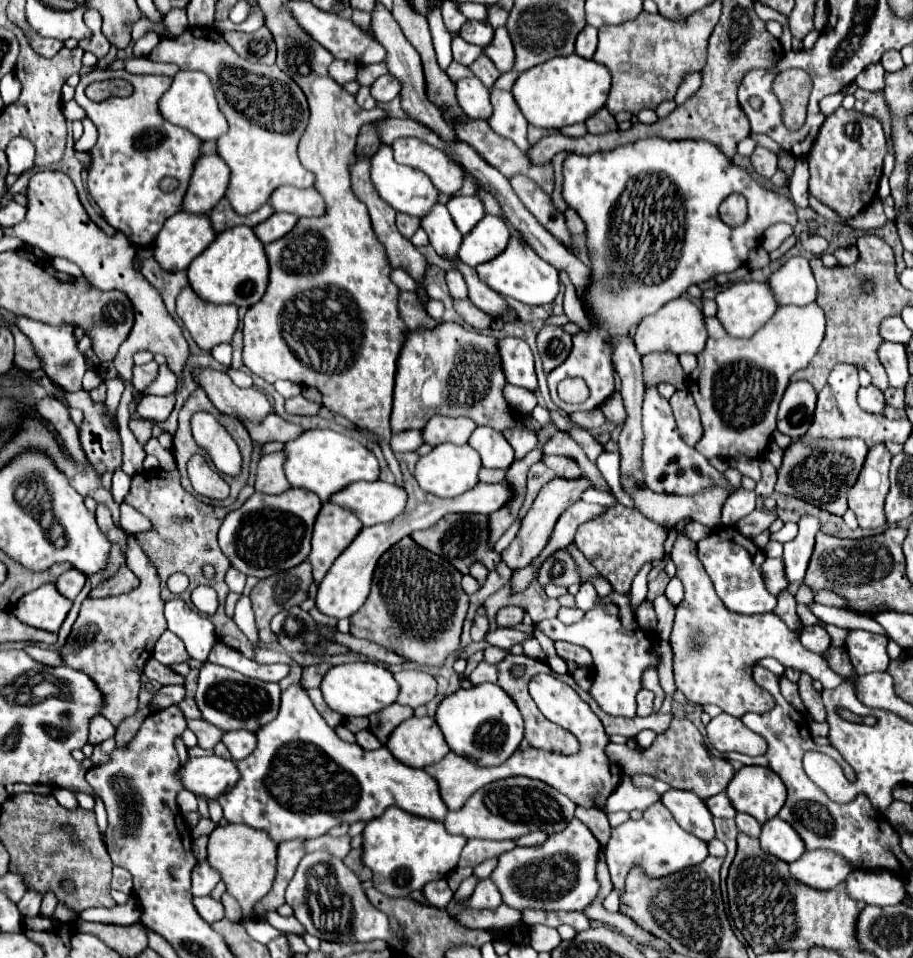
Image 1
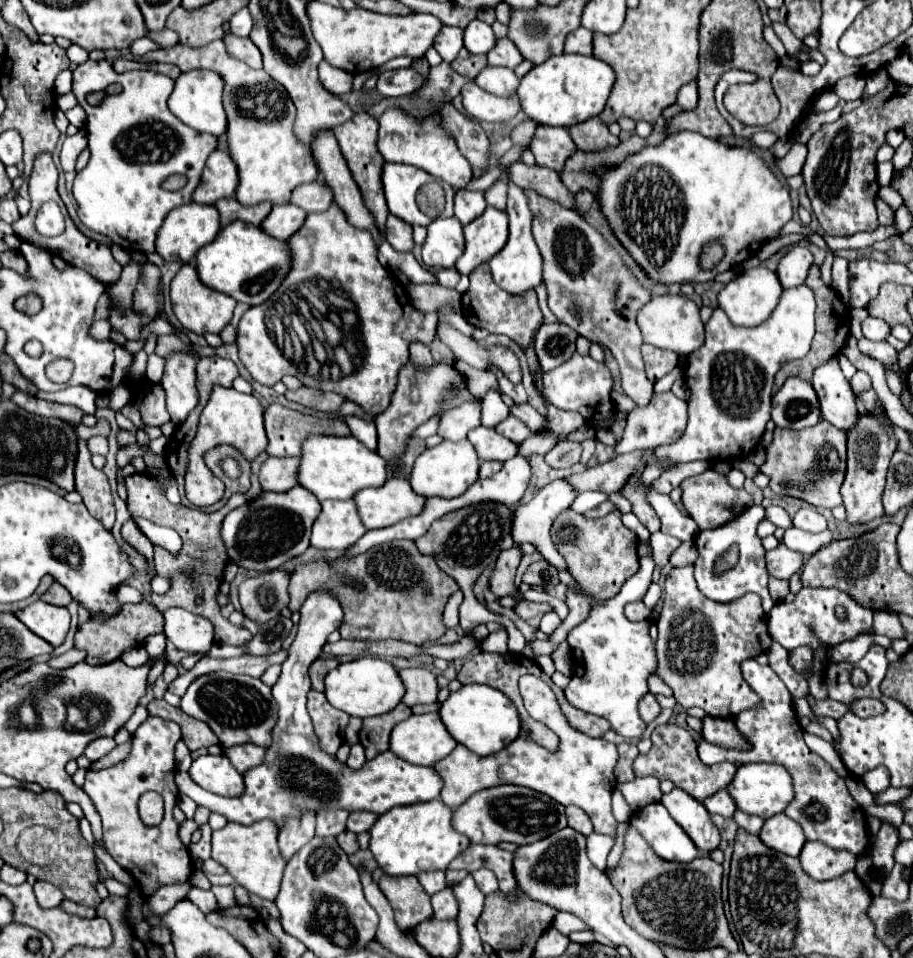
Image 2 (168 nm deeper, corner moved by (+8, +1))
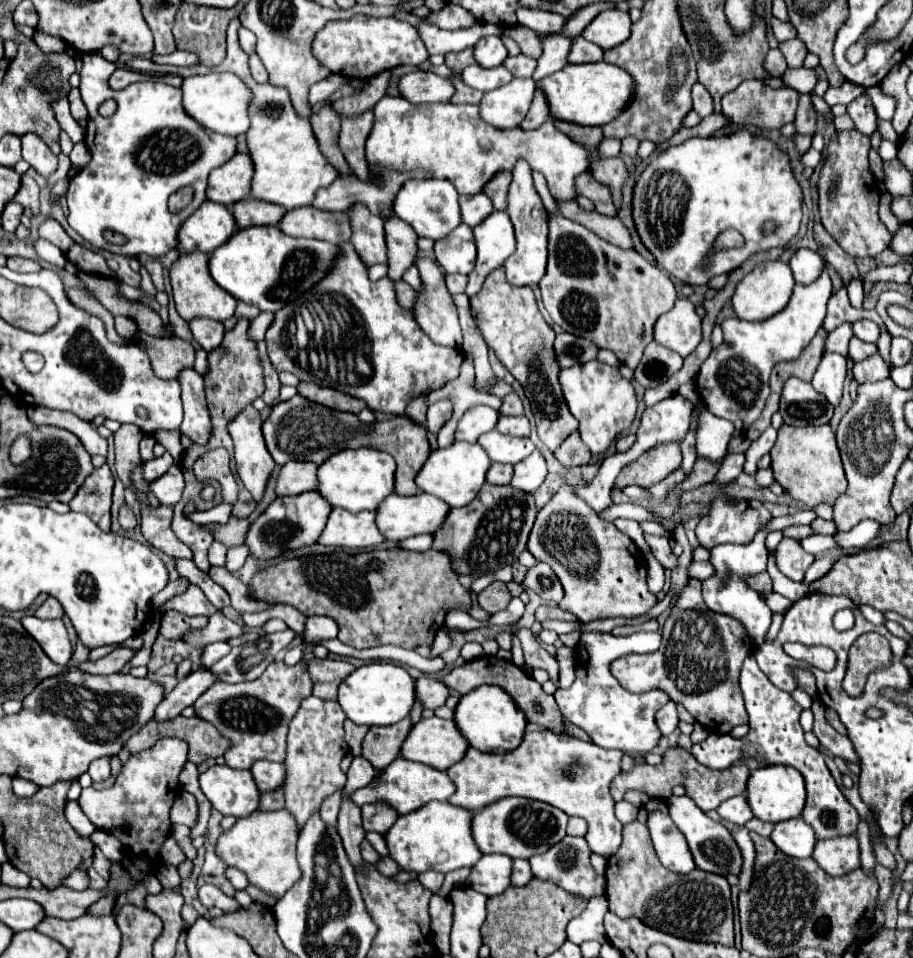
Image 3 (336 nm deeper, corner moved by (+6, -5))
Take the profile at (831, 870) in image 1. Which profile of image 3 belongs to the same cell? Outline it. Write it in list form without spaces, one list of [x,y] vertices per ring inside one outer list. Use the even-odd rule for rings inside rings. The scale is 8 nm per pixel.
[[[856,834],[838,836],[830,840],[818,840],[812,858],[830,874],[846,874],[860,868],[860,846]]]

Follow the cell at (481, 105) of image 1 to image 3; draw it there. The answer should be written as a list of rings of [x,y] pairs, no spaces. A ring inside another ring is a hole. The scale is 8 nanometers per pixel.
[[[514,78],[512,82],[486,92],[480,102],[480,114],[498,128],[516,128],[526,118],[536,84],[530,78]]]

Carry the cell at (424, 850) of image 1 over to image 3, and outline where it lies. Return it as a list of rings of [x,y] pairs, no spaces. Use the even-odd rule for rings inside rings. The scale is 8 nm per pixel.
[[[428,802],[416,812],[400,816],[394,826],[386,832],[386,842],[390,850],[390,858],[394,858],[402,870],[408,872],[452,872],[458,868],[472,868],[482,852],[478,850],[472,838],[472,812],[460,806],[452,806],[450,802]]]

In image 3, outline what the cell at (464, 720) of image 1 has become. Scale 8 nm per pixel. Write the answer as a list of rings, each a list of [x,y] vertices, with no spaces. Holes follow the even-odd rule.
[[[480,686],[480,688],[472,690],[470,694],[462,696],[456,706],[454,720],[460,728],[460,732],[468,738],[470,746],[474,746],[480,752],[514,750],[522,742],[522,736],[524,736],[524,730],[528,724],[524,712],[518,710],[514,700],[510,698],[510,694],[506,690],[502,690],[500,686]]]

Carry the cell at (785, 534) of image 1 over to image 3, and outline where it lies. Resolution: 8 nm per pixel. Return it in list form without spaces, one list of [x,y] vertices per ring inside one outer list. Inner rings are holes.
[[[862,520],[856,528],[852,528],[850,532],[838,532],[836,540],[842,548],[866,548],[872,544],[874,538],[878,538],[882,534],[882,524],[878,524],[876,520]]]

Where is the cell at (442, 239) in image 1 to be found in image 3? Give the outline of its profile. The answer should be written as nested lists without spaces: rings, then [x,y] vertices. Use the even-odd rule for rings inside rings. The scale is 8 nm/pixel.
[[[460,224],[450,232],[448,238],[442,238],[434,246],[436,262],[444,268],[446,274],[470,274],[476,262],[476,242],[472,228]]]

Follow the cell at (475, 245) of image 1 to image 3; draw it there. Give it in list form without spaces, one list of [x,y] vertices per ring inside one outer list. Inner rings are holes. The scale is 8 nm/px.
[[[494,210],[486,220],[482,220],[474,228],[476,236],[476,246],[478,246],[478,260],[474,272],[468,276],[468,288],[466,296],[474,296],[480,292],[482,282],[486,276],[500,268],[510,254],[516,250],[516,240],[514,240],[514,228],[506,212]]]

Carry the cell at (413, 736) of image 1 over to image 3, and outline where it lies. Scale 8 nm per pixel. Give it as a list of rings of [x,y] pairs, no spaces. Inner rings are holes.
[[[438,716],[422,718],[408,734],[400,754],[406,760],[422,762],[438,770],[448,770],[460,762],[470,748],[454,720],[442,720]]]

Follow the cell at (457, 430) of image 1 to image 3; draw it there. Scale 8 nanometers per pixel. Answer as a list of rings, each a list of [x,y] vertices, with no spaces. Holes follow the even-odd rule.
[[[476,406],[470,408],[462,420],[458,422],[456,430],[456,440],[466,440],[466,442],[476,442],[478,436],[490,432],[498,422],[498,412],[490,406]]]

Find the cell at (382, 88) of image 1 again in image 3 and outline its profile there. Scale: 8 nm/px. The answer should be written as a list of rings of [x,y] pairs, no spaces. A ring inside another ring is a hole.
[[[412,72],[402,76],[400,94],[414,104],[426,102],[448,102],[454,96],[454,84],[448,78],[436,76],[434,72]]]

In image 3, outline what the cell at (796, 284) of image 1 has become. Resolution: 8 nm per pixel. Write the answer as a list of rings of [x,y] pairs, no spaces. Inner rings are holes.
[[[798,248],[790,258],[790,268],[794,274],[796,284],[810,284],[814,282],[824,270],[824,258],[808,248]]]

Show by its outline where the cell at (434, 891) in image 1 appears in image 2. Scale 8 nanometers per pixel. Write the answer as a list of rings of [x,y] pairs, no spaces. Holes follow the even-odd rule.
[[[420,872],[418,880],[422,884],[422,888],[426,890],[426,894],[436,894],[442,888],[446,888],[446,880],[444,880],[444,872]]]

